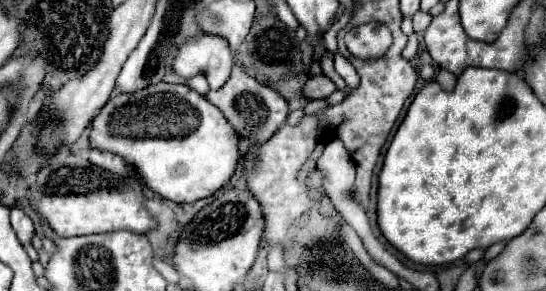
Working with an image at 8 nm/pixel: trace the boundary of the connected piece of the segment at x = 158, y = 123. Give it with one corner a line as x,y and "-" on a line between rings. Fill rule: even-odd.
151,84
131,96
115,96
111,98
99,114
91,122
91,146
99,150
109,150
119,154
129,162
143,182
157,194
173,202
197,202
201,198
213,196
219,188
223,188
233,174
241,158
245,156
239,150
241,136
231,128
231,122
215,108
205,96
197,94
185,84

